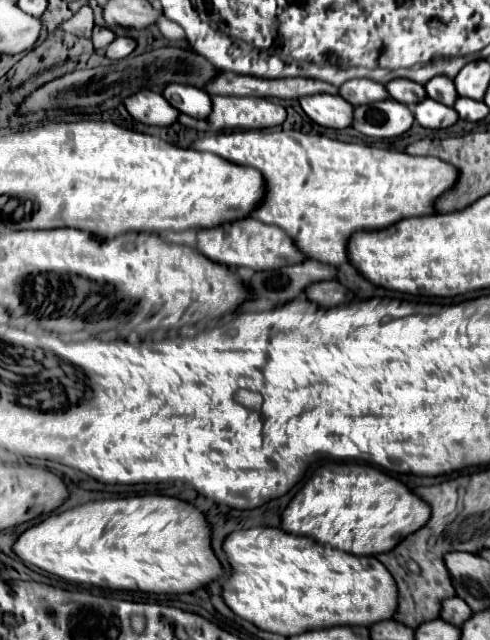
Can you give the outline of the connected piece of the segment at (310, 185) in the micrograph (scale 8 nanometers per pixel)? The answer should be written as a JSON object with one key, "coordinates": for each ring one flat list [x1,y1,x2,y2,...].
{"coordinates":[[235,131,211,135,195,141,193,149,209,151,231,163,259,169,267,181,267,195,259,209,251,213,251,217,281,227,293,237,305,255,333,265,343,265,349,261,347,243,353,233,379,231,407,217,433,215,439,195,453,189,459,177,457,167,433,155,407,155,407,147,402,151,381,149,364,143,348,143,321,134,297,131]]}

